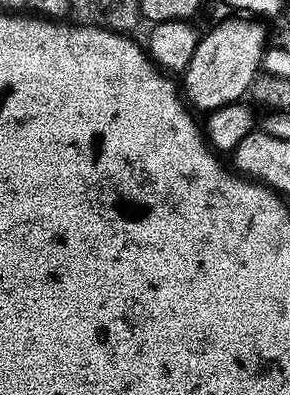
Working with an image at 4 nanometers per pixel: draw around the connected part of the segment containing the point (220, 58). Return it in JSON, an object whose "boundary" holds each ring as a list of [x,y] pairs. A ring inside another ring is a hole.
{"boundary":[[[230,16],[227,22],[218,22],[214,28],[203,33],[196,44],[196,52],[192,52],[192,60],[188,60],[188,68],[180,78],[180,90],[187,103],[195,111],[209,112],[218,110],[233,102],[241,102],[250,93],[250,85],[262,70],[262,57],[266,54],[266,30],[261,21],[250,16]]]}

